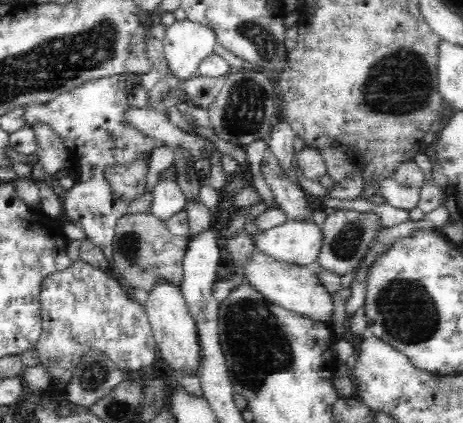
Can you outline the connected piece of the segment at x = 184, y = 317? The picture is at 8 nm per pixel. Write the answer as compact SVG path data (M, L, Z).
M158 279L143 296L144 310L153 329L156 348L162 359L171 369L190 369L197 373L195 367L199 362L198 335L194 318L189 314L184 296L180 291L180 285Z

